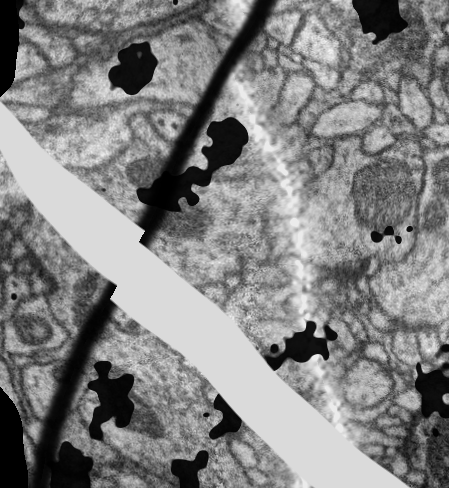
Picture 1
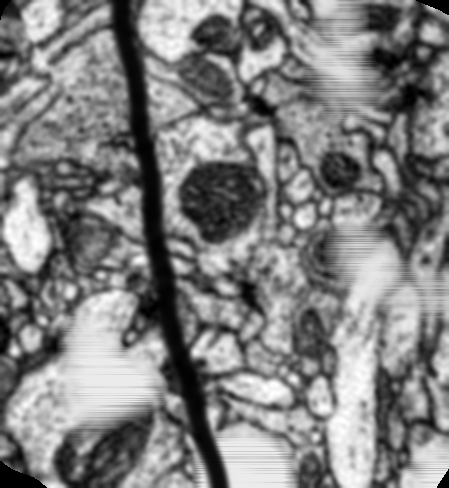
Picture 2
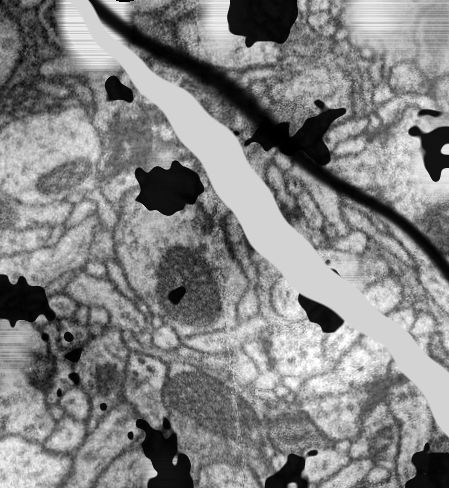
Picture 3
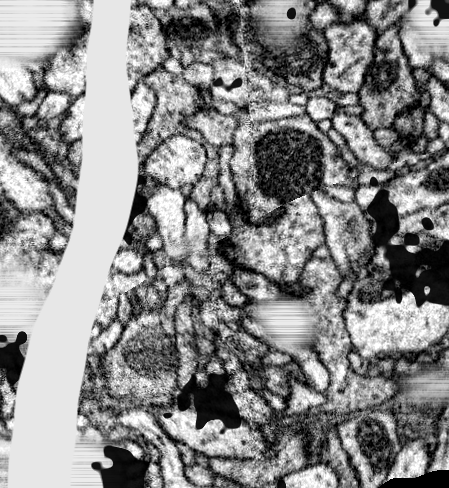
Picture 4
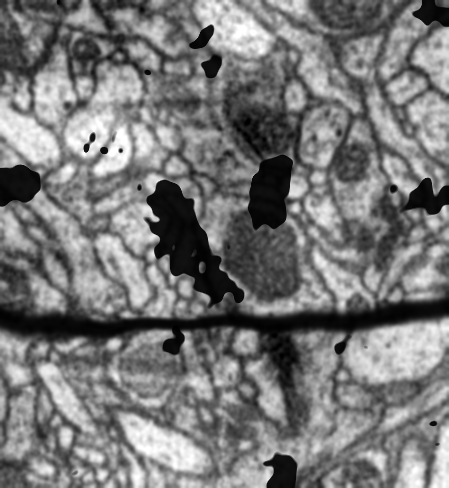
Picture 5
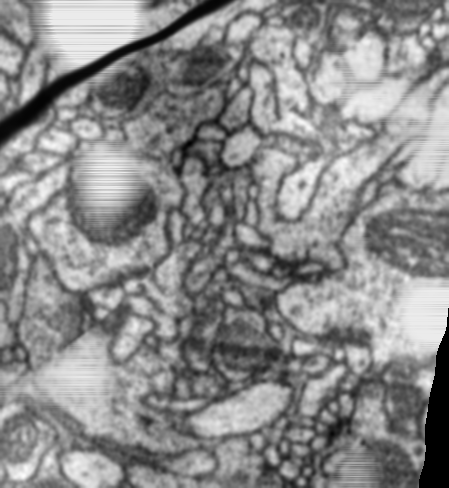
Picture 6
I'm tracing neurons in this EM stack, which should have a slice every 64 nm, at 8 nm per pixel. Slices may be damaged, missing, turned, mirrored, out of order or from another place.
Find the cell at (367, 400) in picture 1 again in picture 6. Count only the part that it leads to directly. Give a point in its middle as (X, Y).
(250, 410)

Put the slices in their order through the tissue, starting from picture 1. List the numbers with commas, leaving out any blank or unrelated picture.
1, 2, 6, 5, 4, 3

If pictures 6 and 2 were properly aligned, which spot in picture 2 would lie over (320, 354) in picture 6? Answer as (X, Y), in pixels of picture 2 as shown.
(57, 307)

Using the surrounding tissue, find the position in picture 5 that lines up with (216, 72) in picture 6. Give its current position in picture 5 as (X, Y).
(173, 105)

